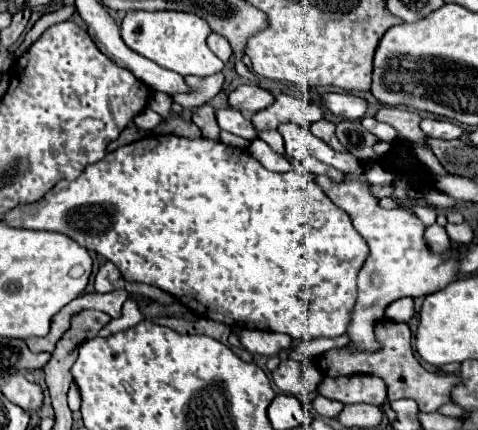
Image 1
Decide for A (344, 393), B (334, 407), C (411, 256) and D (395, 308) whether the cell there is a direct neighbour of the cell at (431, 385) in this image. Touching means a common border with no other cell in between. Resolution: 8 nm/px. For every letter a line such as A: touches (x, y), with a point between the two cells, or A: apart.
A: touches (363, 374)
B: apart
C: touches (374, 338)
D: touches (395, 321)

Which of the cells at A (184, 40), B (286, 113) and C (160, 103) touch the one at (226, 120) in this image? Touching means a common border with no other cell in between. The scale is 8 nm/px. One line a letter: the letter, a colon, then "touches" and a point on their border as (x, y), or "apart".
A: apart
B: touches (253, 125)
C: apart

